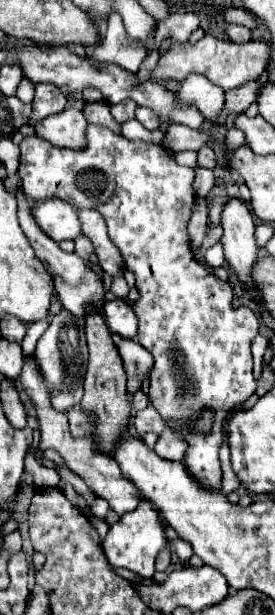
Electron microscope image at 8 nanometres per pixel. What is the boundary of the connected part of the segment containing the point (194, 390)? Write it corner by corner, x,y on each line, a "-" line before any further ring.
100,124
88,126
86,150
56,148
38,136
26,136
20,144
20,152
18,174
22,178
22,192
28,200
62,198
76,208
94,208
104,216
110,240
118,246
126,268
136,274
136,290
140,298
130,302
134,314
140,320
136,340
154,356
148,398
158,414
166,416
166,420
174,420
178,428
184,428
184,424
190,426
188,422
206,408
214,412
214,424
208,434
190,432
190,436
186,436
188,450
182,458
182,464
186,464
192,476
200,480
200,486
206,486
206,490
218,490
222,484
218,450
222,444
224,416
234,404
248,400
256,392
250,342
258,334
258,318
246,306
234,308
232,286
210,274
200,262
196,262
192,254
188,222
196,200
196,192
192,186
194,170
178,166
174,160
174,152
162,144
126,140
124,136
118,136

